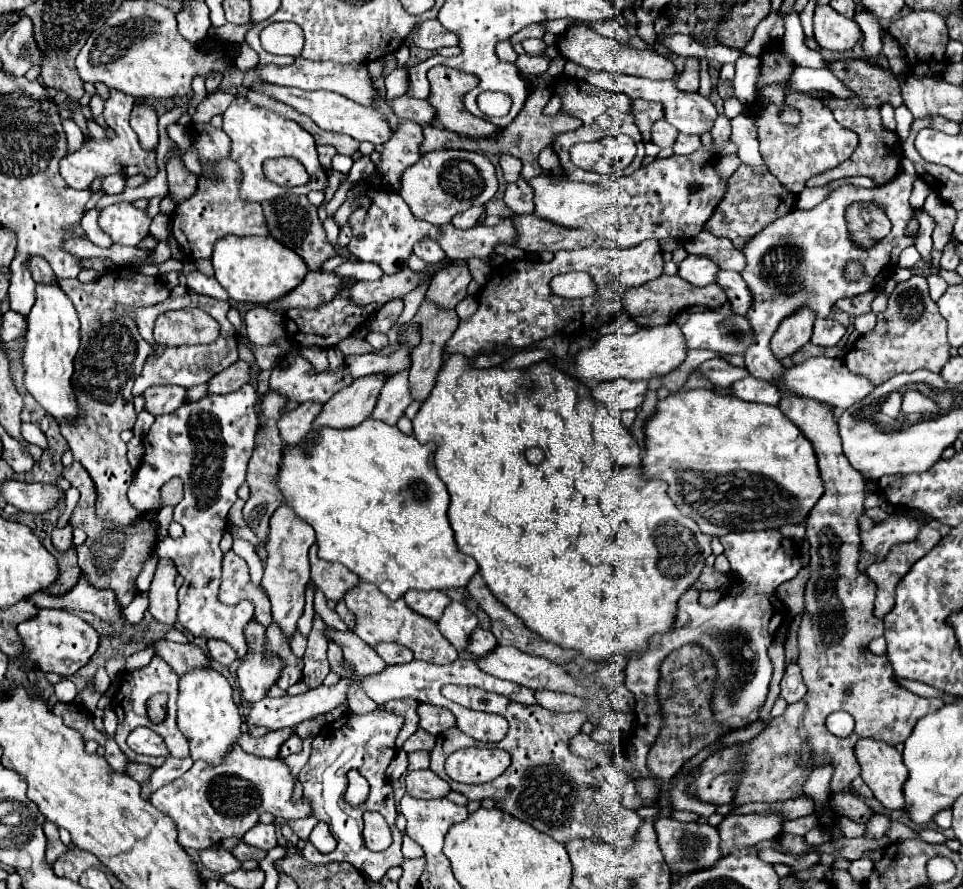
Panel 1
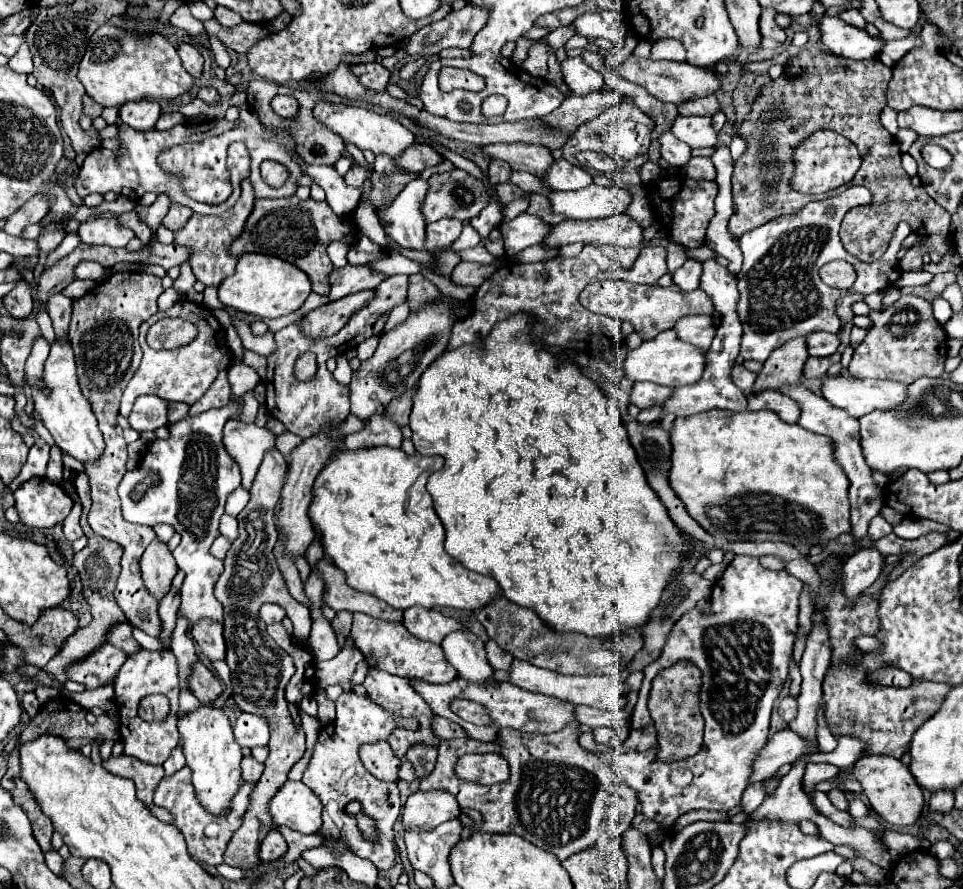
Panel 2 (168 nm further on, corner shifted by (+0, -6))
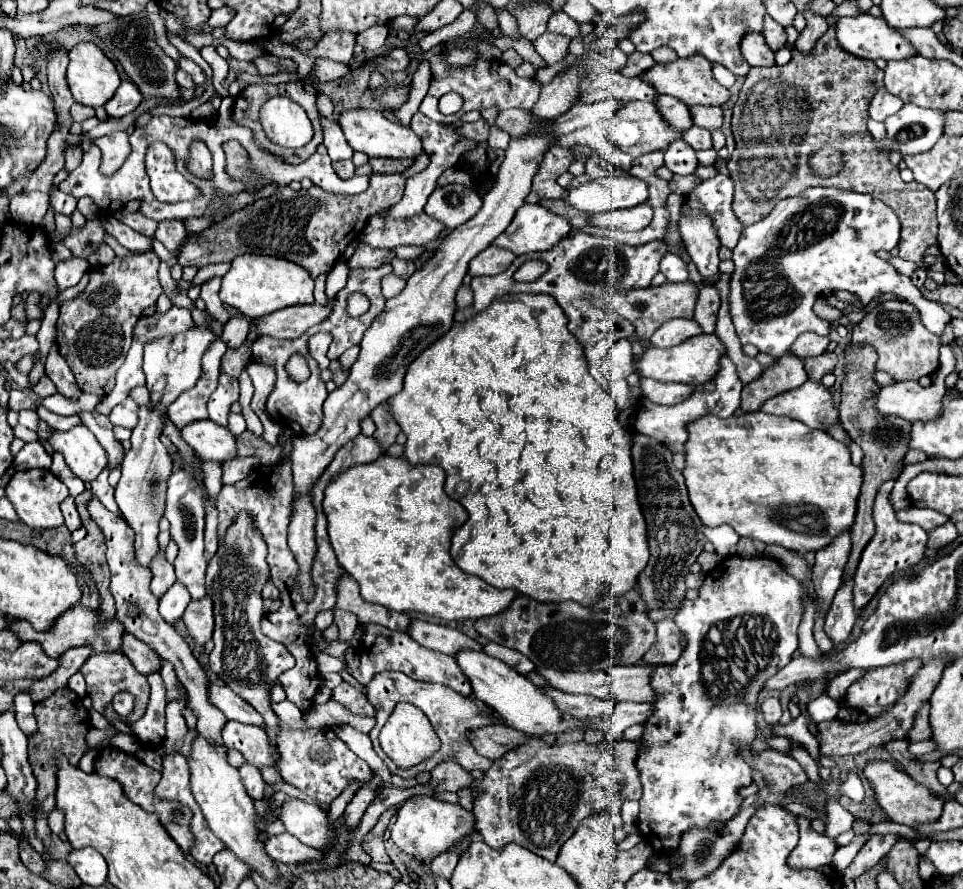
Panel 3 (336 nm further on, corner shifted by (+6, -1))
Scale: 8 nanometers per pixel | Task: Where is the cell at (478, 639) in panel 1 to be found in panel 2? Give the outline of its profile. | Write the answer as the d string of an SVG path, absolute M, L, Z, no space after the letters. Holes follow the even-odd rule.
M492 639L486 643L486 657L488 657L488 663L494 667L494 669L508 669L510 663L512 663L512 655L508 651L504 651L502 647L498 647L498 643L494 643Z

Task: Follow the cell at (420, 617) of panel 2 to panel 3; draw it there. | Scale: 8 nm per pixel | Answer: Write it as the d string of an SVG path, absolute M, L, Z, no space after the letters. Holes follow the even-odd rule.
M414 620L410 626L410 636L424 648L442 652L448 656L456 656L464 650L484 650L482 644L476 640L470 640L466 634L462 634L456 628L440 626L440 624L430 624L422 620Z

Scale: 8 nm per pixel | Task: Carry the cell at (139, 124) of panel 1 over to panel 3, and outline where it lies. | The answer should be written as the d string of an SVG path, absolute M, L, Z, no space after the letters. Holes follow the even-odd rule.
M122 80L122 84L114 92L114 96L104 104L104 110L108 112L108 116L122 118L122 116L134 112L140 106L140 102L142 102L140 90L130 80Z

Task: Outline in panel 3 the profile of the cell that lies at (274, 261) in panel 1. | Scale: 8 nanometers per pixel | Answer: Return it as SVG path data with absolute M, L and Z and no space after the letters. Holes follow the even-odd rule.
M244 254L232 260L230 272L222 278L220 300L222 304L236 308L248 320L256 320L260 316L272 314L288 306L312 304L314 302L314 280L310 278L308 270L284 258Z

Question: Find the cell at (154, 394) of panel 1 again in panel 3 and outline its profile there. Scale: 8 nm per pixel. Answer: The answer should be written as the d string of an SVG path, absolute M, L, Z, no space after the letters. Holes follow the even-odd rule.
M126 398L124 402L116 404L110 412L110 422L114 426L124 426L124 428L132 428L136 426L136 418L138 418L138 404L132 398Z

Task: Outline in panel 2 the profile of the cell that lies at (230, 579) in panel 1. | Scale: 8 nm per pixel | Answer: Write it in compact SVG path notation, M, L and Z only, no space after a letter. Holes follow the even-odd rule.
M264 603L264 605L260 607L260 619L262 619L266 625L276 623L276 621L282 621L284 615L286 615L286 611L284 611L280 605L276 605L276 603Z

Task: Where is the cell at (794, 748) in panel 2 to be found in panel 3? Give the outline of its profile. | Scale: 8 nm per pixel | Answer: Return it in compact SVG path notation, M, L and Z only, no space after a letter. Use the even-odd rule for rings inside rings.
M936 658L936 660L930 660L926 662L916 674L914 678L910 680L910 686L906 690L906 694L896 700L894 706L890 706L886 712L882 712L880 716L874 716L874 718L868 718L866 722L850 722L850 724L844 724L842 720L834 718L834 720L828 720L828 722L820 722L818 724L818 742L820 742L820 754L822 756L844 756L844 754L860 754L872 746L882 746L884 742L890 742L890 740L898 740L898 738L906 738L906 732L910 730L912 726L912 718L916 714L916 710L922 706L924 700L928 700L936 688L936 684L940 682L940 676L946 668L946 662L942 658Z

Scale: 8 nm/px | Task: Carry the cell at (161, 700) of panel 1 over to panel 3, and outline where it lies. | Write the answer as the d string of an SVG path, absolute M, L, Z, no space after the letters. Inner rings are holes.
M92 654L86 664L82 666L80 670L86 678L86 684L88 684L88 696L92 700L92 706L96 712L104 714L106 712L106 706L110 704L110 700L114 698L116 692L122 692L122 690L128 690L136 696L136 710L128 716L128 718L120 718L120 722L124 724L134 724L140 716L144 716L146 712L146 706L148 706L148 692L150 692L150 684L146 680L146 676L142 674L136 674L136 668L132 666L132 662L124 656L124 654Z

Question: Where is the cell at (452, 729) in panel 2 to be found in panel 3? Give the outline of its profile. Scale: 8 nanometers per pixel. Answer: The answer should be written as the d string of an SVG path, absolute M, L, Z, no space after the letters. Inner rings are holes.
M504 724L488 726L488 728L476 730L476 734L472 734L472 746L490 760L502 758L504 752L510 752L510 750L522 746L522 742L526 744L526 740L528 740L528 736L524 732L512 730Z

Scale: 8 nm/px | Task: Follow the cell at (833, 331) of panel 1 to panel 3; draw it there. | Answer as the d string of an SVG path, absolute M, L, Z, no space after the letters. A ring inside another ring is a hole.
M804 332L794 340L794 344L790 346L788 352L796 354L798 358L804 360L804 358L810 358L810 356L824 354L826 346L828 346L828 336L818 336L814 332Z

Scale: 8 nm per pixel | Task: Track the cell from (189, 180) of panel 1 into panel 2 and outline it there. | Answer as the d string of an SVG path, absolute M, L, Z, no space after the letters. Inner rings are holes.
M172 203L168 215L162 219L162 223L164 223L170 231L176 231L178 227L184 227L184 223L190 219L190 215L192 215L192 209L190 209L190 207L182 207L182 205L178 205L178 203Z

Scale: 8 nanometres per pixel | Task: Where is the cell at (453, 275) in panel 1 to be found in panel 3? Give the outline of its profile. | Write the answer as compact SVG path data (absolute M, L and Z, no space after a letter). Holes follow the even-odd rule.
M490 246L484 252L480 252L470 262L470 276L496 276L508 270L512 260L516 258L514 252L498 246Z

